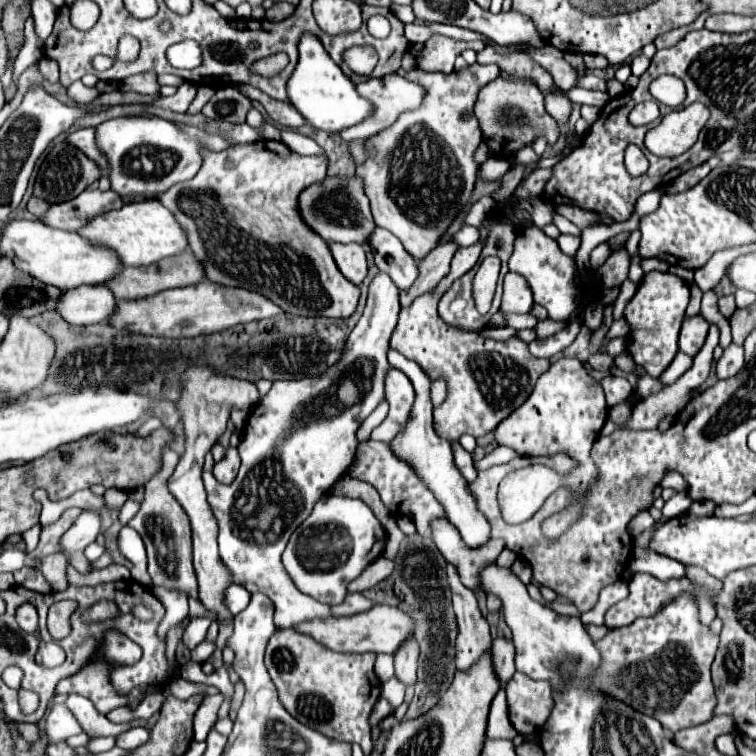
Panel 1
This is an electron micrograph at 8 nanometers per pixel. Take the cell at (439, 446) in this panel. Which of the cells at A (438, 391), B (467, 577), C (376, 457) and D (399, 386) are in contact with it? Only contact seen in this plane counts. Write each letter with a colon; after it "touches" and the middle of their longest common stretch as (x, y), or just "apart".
A: touches (432, 400)
B: touches (463, 539)
C: touches (420, 478)
D: touches (407, 420)

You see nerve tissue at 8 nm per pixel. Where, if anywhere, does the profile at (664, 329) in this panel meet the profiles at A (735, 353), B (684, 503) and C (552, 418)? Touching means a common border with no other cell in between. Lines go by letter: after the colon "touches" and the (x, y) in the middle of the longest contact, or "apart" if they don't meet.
A: apart
B: apart
C: apart

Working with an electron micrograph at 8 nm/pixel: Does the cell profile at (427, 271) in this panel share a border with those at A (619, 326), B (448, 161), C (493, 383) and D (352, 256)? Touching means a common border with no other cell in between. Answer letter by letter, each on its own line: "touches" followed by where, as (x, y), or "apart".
A: apart
B: touches (429, 252)
C: touches (437, 284)
D: apart

